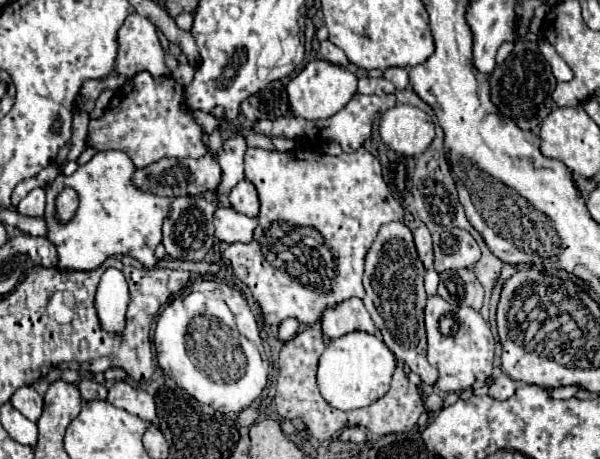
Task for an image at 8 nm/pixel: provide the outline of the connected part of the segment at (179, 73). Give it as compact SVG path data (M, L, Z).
M179 64L175 71L171 74L171 77L180 82L183 86L188 86L193 80L195 69L189 65Z

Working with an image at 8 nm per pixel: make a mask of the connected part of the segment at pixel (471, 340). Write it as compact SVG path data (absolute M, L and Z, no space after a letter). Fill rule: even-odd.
M433 295L427 299L425 307L425 329L427 329L427 343L429 343L429 363L439 371L437 387L445 393L461 393L469 389L475 381L487 381L493 369L493 351L495 339L491 335L489 325L483 317L473 311L471 307L453 307L443 297ZM449 315L449 325L443 319Z

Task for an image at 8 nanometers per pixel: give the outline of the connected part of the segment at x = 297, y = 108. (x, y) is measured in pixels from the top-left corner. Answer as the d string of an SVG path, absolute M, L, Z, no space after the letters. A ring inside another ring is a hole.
M309 61L287 85L291 111L303 119L327 119L341 111L357 93L357 81L357 75L349 67L333 65L329 61Z

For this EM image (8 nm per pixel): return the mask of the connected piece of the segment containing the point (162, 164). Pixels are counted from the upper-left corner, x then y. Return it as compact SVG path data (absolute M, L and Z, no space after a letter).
M215 129L209 137L209 149L201 159L161 159L145 169L137 169L133 175L133 181L137 183L137 187L141 187L143 191L155 193L155 195L167 195L167 197L177 197L177 195L201 195L207 191L215 191L221 183L221 167L215 159L217 151L223 145L221 139L221 131Z

